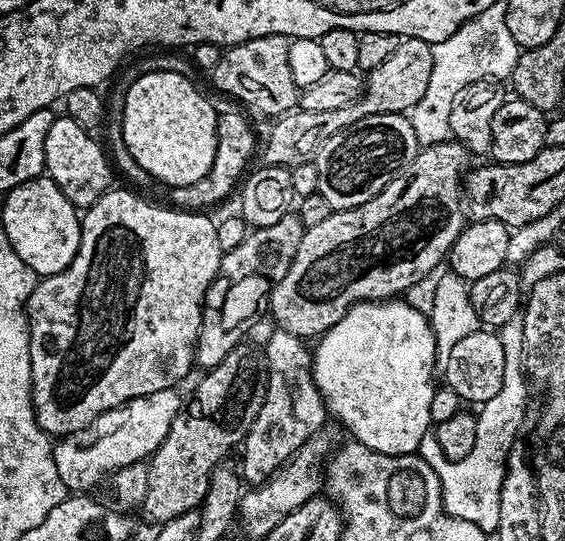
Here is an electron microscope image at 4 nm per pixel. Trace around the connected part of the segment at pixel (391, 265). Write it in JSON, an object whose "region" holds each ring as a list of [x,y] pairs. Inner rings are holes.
{"region":[[[453,138],[446,140],[443,144],[427,144],[417,156],[412,158],[412,162],[408,162],[408,166],[404,166],[404,170],[399,176],[392,178],[392,182],[388,182],[388,186],[384,186],[384,190],[380,190],[378,196],[368,198],[368,202],[364,202],[360,206],[334,210],[328,218],[324,219],[324,222],[307,228],[304,238],[300,238],[300,250],[296,250],[296,258],[292,258],[292,266],[288,266],[288,274],[284,274],[284,278],[280,278],[280,282],[273,285],[268,292],[270,312],[274,315],[275,322],[278,323],[275,325],[288,334],[296,334],[303,338],[317,338],[332,326],[336,326],[336,322],[340,322],[340,318],[344,318],[344,314],[353,304],[358,304],[362,300],[393,300],[406,294],[413,284],[420,283],[441,260],[443,263],[449,257],[451,246],[456,242],[456,238],[462,233],[463,227],[467,223],[468,217],[464,211],[464,173],[468,168],[466,160],[468,161],[466,147]]]}

